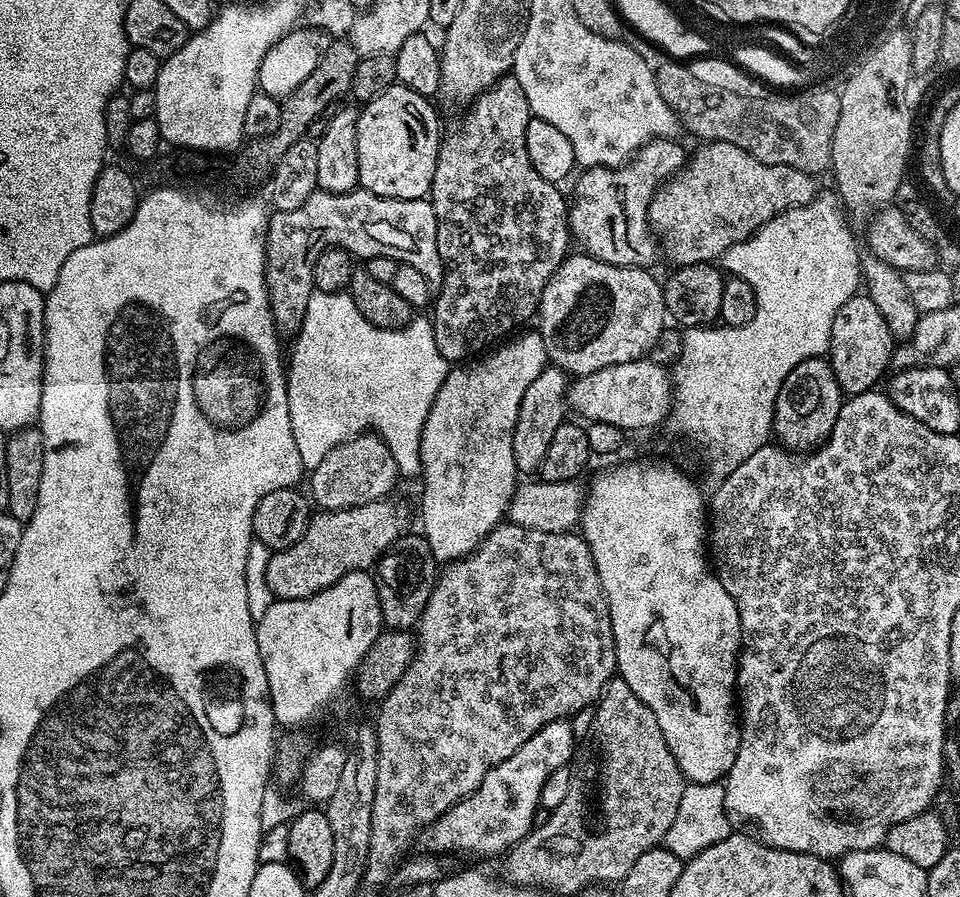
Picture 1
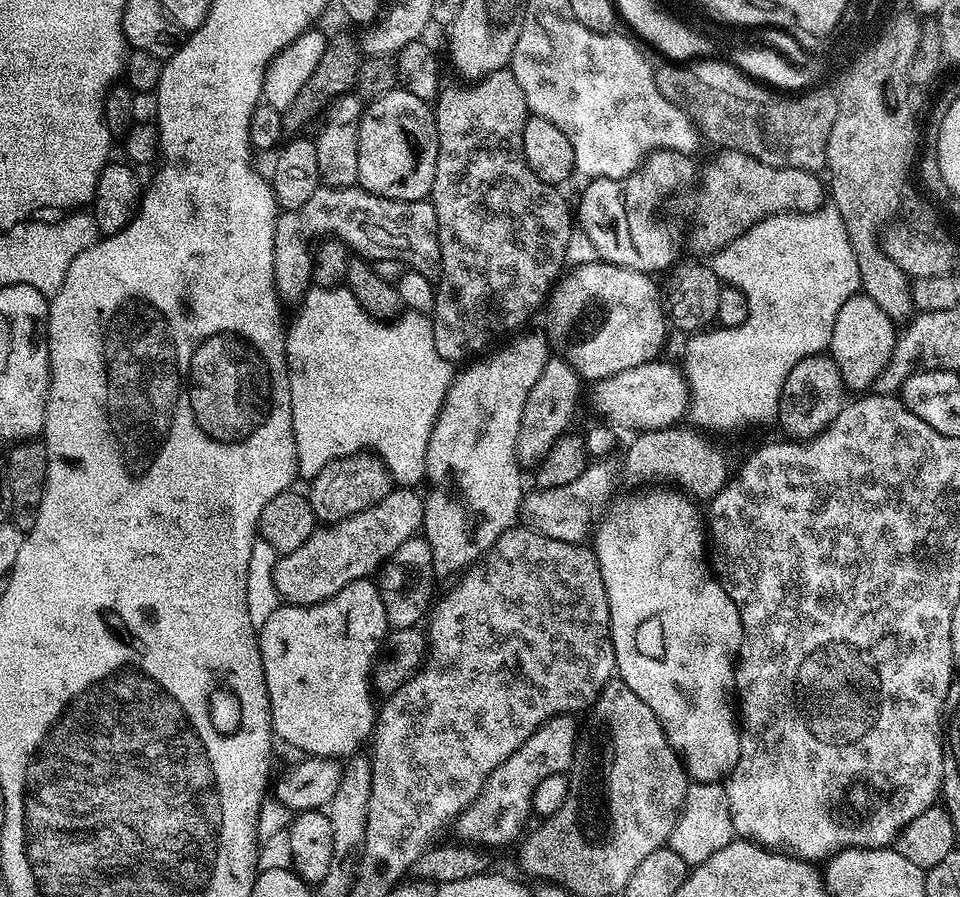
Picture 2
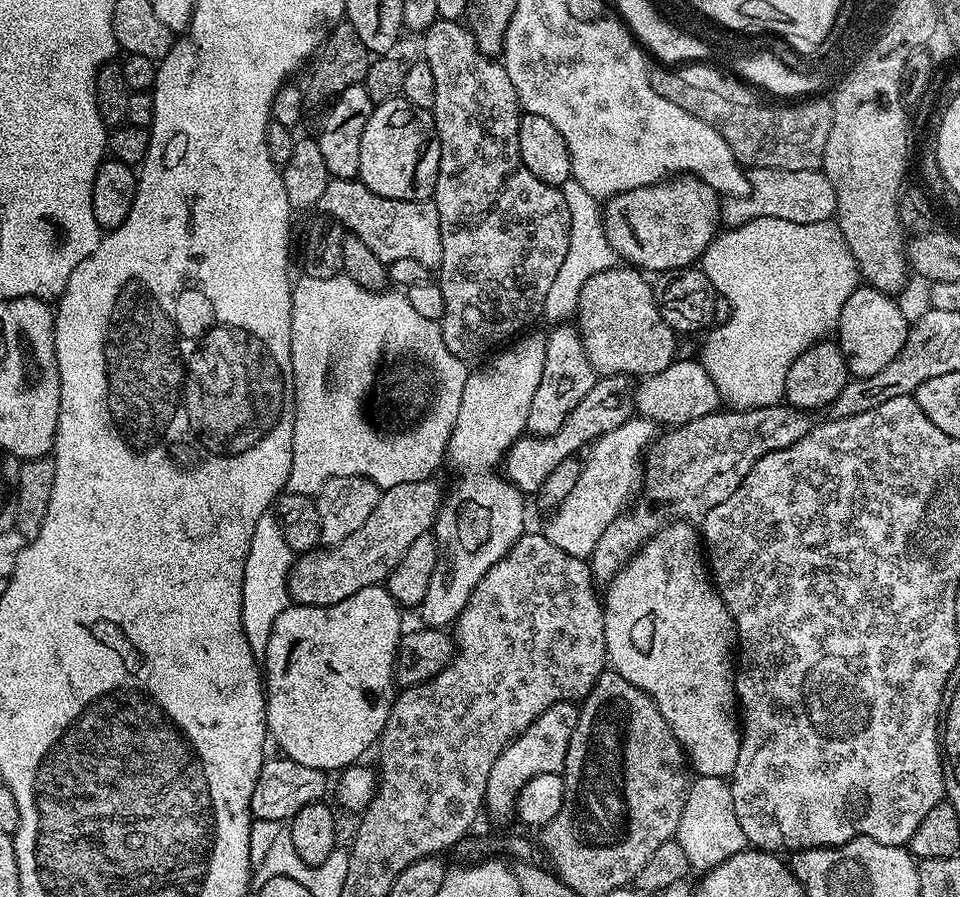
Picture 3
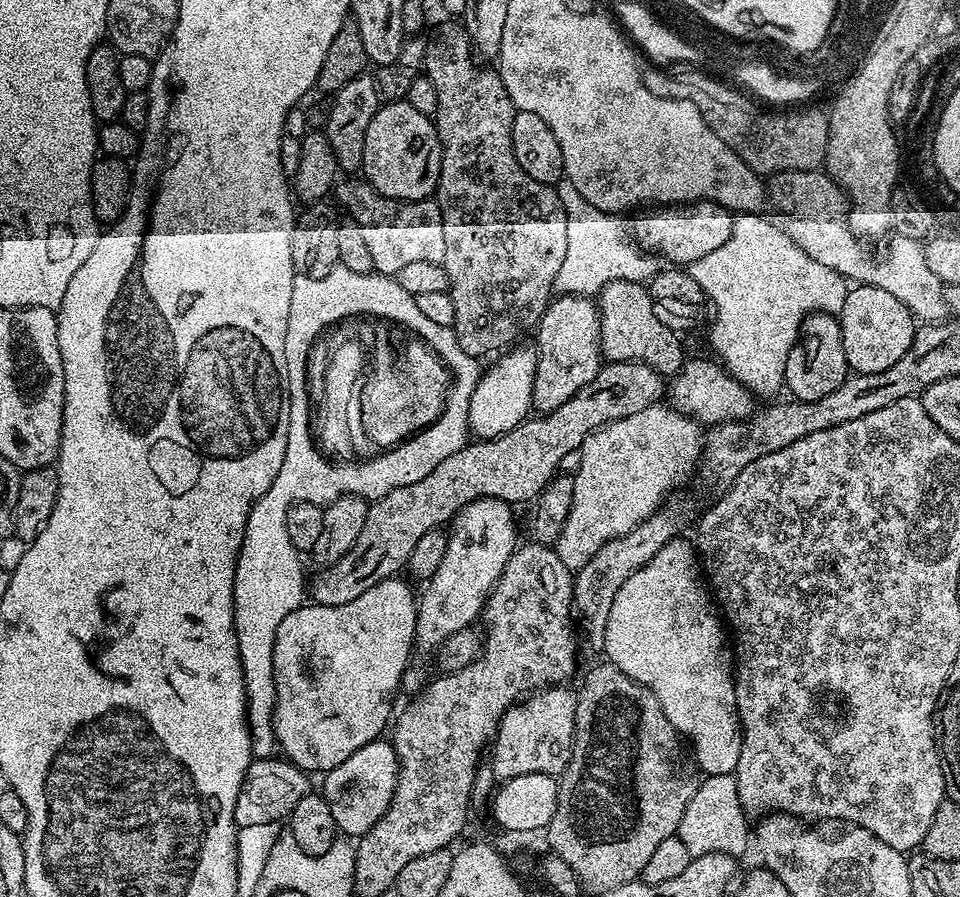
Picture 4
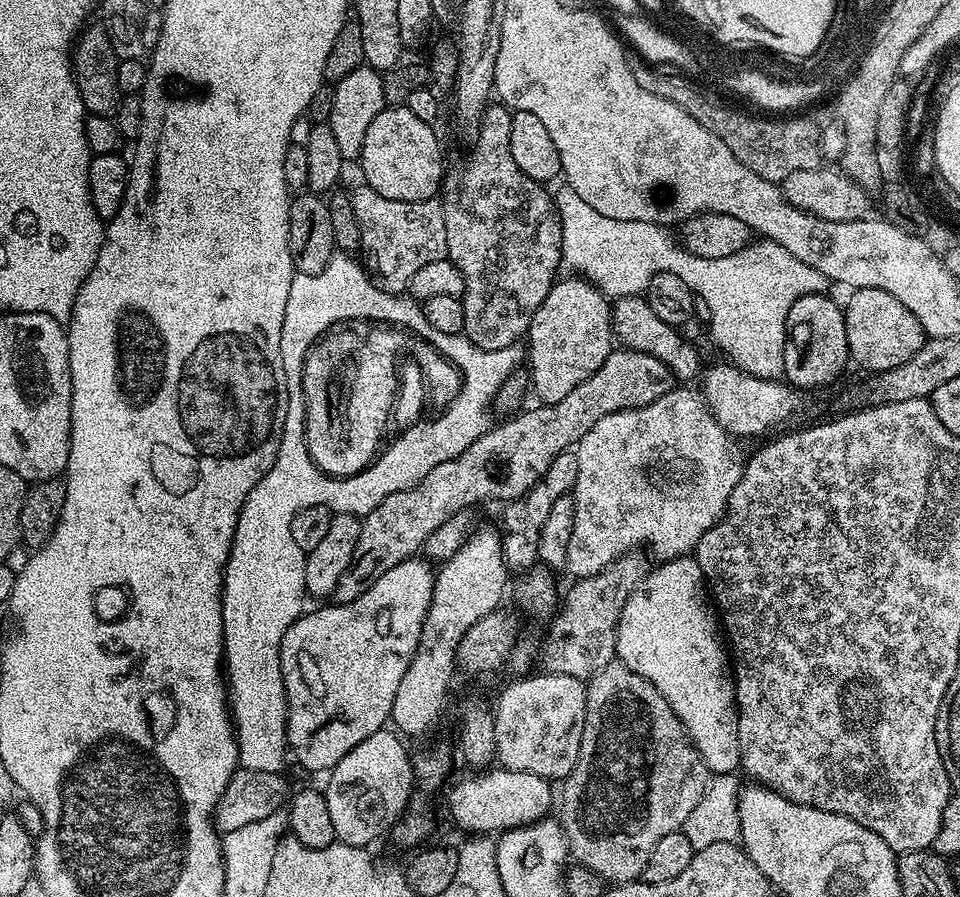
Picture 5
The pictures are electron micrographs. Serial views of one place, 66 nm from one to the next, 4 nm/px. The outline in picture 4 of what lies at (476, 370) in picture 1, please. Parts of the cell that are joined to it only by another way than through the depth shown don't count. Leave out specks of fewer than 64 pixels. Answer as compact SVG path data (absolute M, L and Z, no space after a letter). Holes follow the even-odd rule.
M531 343L512 346L499 357L492 369L481 375L472 391L468 426L473 437L492 440L507 432L514 431L523 420L529 419L533 411L534 374L538 370L538 354ZM482 496L452 517L446 555L438 570L434 570L434 574L423 585L424 593L418 596L414 641L417 653L439 653L455 632L475 625L481 619L489 592L518 547L516 520L512 512L513 505L504 500Z

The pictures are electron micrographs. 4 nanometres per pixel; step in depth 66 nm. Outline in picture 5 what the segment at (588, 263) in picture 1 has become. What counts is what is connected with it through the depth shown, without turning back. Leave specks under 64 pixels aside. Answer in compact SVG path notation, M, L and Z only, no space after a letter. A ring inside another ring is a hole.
M643 295L621 296L611 305L611 309L612 331L615 339L623 347L658 358L658 362L664 362L668 369L676 375L677 381L692 382L688 380L694 379L696 375L697 379L701 375L700 356L696 353L695 346L680 333L683 331L662 322L662 318L658 318L658 314L654 314L654 310L650 310L647 299Z

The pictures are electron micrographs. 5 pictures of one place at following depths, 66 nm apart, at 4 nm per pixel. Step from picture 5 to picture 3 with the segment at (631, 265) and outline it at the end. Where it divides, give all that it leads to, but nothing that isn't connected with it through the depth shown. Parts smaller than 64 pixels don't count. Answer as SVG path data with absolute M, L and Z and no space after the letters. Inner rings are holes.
M574 179L567 180L562 185L562 191L570 214L570 227L566 259L562 261L562 267L559 268L554 283L550 285L544 303L543 319L552 320L551 322L567 321L576 311L581 286L594 274L613 267L614 264L614 253L604 233L604 221L597 197L582 190L582 186ZM758 216L724 231L704 253L702 270L717 293L729 304L731 312L727 321L717 323L707 333L709 336L704 340L704 349L698 353L698 359L720 391L721 401L729 409L779 404L784 400L786 374L790 374L794 358L798 358L798 354L805 352L811 344L821 343L827 337L824 335L839 325L846 298L850 298L861 283L860 270L837 229L828 222L799 224L782 218Z

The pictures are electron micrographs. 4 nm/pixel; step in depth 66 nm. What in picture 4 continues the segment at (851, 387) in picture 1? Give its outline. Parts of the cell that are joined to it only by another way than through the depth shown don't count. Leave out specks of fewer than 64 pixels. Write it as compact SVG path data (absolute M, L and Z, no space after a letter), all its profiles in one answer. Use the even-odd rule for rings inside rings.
M873 284L849 287L838 319L842 330L842 350L846 350L848 367L861 376L890 370L890 366L894 366L894 362L898 362L898 358L910 350L918 331L911 310L898 302L894 294L886 294L886 290Z

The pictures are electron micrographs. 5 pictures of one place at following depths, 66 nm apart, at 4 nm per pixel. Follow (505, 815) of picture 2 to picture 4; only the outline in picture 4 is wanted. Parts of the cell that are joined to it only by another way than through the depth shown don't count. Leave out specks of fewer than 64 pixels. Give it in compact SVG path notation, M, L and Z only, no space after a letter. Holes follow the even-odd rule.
M549 686L533 692L531 696L508 708L500 720L496 739L490 745L490 765L497 781L503 782L518 774L531 772L563 774L568 769L572 757L572 743L576 740L576 697L577 693L573 689L571 692L568 686Z

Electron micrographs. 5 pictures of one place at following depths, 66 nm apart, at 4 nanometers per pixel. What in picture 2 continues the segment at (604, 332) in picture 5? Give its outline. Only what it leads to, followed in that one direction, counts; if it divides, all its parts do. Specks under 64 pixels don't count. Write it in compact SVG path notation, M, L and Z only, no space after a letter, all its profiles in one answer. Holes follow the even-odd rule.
M549 358L538 382L526 394L526 406L522 406L522 422L518 426L516 459L521 465L532 466L544 459L554 442L569 431L568 423L576 412L580 400L582 381L575 368L564 358Z

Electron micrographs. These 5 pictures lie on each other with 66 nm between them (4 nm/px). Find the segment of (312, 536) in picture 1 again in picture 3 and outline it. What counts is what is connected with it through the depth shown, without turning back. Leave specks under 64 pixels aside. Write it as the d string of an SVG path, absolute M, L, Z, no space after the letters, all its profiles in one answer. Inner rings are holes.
M429 478L402 482L402 486L383 489L374 514L370 514L350 538L335 546L320 546L311 552L299 553L288 575L289 597L298 604L325 608L350 598L350 594L366 586L383 585L394 566L398 566L398 558L410 550L414 538L433 531L436 511L442 503L442 488L440 492L434 481Z

